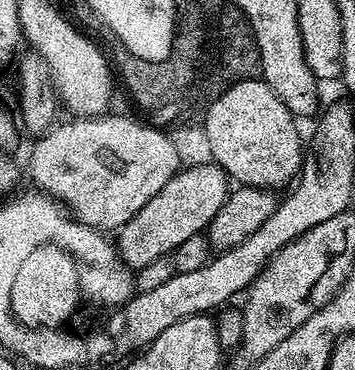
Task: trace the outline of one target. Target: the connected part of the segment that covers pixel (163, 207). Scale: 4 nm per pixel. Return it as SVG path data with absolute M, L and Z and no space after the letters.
M194 164L191 168L183 167L175 172L168 182L164 182L164 190L156 194L128 218L124 227L117 229L116 247L122 261L131 270L147 266L156 259L169 257L187 238L205 233L210 227L212 218L216 218L216 210L224 206L228 195L228 177L219 164Z

